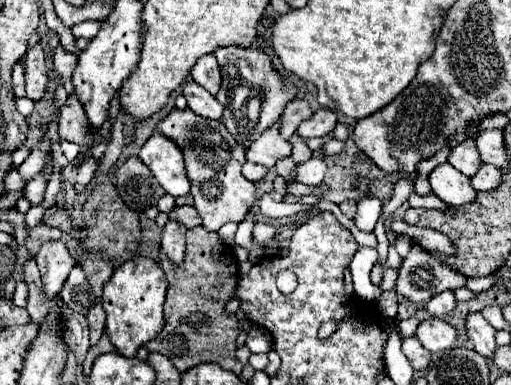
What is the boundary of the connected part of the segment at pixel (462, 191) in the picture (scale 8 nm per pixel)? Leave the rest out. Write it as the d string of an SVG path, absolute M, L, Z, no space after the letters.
M444 162L438 164L432 172L430 172L430 186L432 192L446 204L452 206L460 206L460 204L468 204L472 202L472 198L476 196L476 190L472 188L472 184L468 182L468 176L460 174L452 164Z

